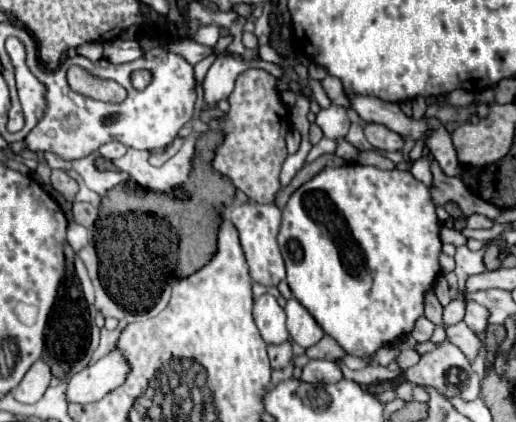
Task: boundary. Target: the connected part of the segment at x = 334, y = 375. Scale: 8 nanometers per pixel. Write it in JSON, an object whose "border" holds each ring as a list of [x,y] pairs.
{"border":[[[312,359],[302,369],[302,381],[306,383],[338,383],[342,377],[338,363],[328,359]]]}

